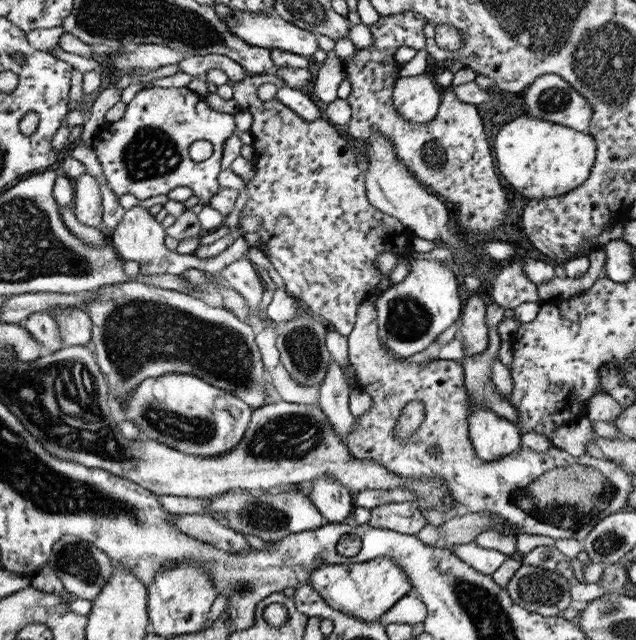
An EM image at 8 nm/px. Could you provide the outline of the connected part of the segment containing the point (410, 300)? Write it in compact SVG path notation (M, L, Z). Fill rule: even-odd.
M435 246L428 253L411 251L406 257L408 273L375 296L378 341L394 357L406 359L424 351L440 333L459 321L462 305L458 285L452 269L444 265L451 257L445 246Z

